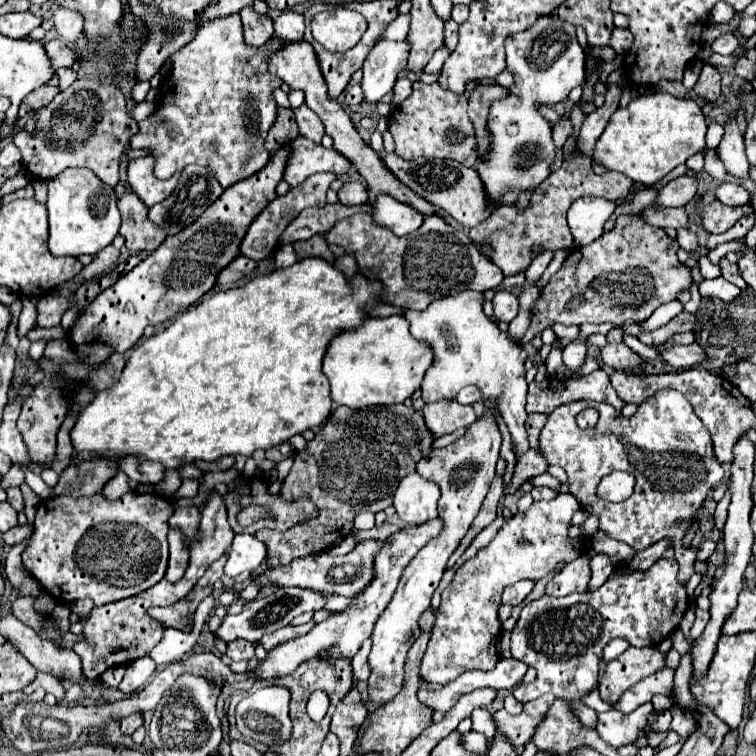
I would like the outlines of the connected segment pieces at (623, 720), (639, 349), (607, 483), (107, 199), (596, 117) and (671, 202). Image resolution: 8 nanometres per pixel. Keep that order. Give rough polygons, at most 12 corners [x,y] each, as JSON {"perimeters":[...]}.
{"perimeters":[[[653,705],[625,715],[599,713],[597,733],[615,749],[633,745],[645,731]],[[625,333],[623,343],[642,357],[661,359],[653,346]],[[613,471],[601,479],[597,495],[605,501],[631,497],[635,477]],[[91,169],[49,181],[49,251],[95,255],[119,233]],[[609,85],[605,101],[581,125],[577,153],[593,159],[593,149],[611,113],[621,89]],[[677,177],[657,193],[657,207],[685,207],[693,177]]]}

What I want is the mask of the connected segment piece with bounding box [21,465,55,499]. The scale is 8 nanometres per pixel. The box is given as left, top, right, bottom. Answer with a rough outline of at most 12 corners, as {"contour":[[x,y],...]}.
{"contour":[[27,465],[25,483],[41,497],[47,499],[55,495],[49,487],[39,475],[31,473]]}

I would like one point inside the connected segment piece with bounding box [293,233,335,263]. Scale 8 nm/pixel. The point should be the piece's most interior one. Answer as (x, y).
(316, 246)

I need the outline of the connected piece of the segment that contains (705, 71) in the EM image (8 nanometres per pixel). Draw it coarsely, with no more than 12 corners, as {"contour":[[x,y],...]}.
{"contour":[[703,65],[693,91],[709,101],[721,95],[721,73]]}

